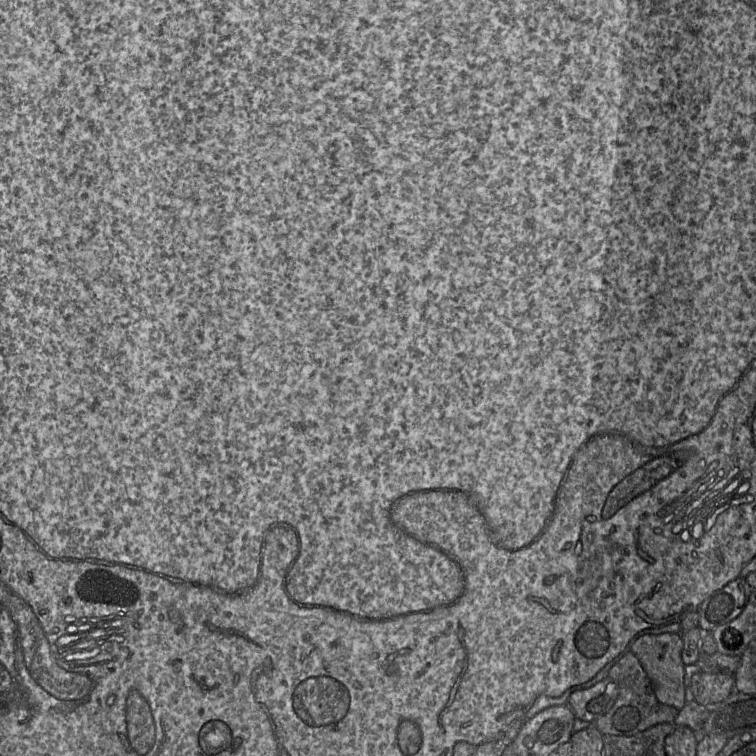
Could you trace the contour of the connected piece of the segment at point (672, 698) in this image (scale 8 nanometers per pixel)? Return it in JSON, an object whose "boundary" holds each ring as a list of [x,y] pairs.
{"boundary":[[[680,633],[646,634],[638,637],[630,651],[637,657],[652,682],[657,700],[668,706],[681,710],[686,704],[684,686],[684,663],[681,653],[683,640]]]}

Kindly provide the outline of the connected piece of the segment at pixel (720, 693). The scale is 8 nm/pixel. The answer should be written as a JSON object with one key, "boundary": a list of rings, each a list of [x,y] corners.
{"boundary":[[[699,671],[692,676],[690,687],[697,703],[711,707],[735,691],[735,679],[733,674]]]}

